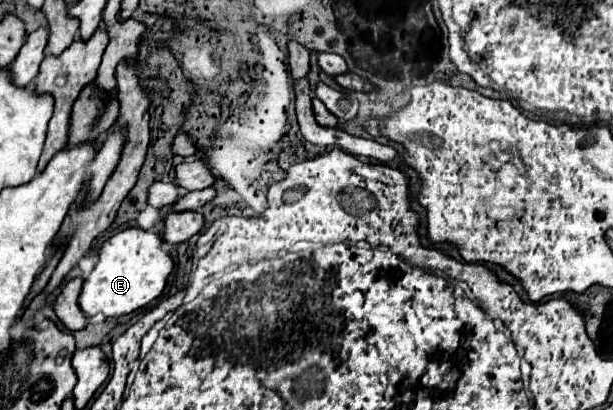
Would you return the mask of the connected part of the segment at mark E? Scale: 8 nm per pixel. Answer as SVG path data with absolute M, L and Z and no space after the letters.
M128 228L108 238L100 252L92 272L84 278L84 286L78 296L78 306L86 318L104 314L106 318L118 318L130 314L154 298L158 298L166 286L166 278L172 272L172 258L162 250L160 232L148 232L140 228Z

